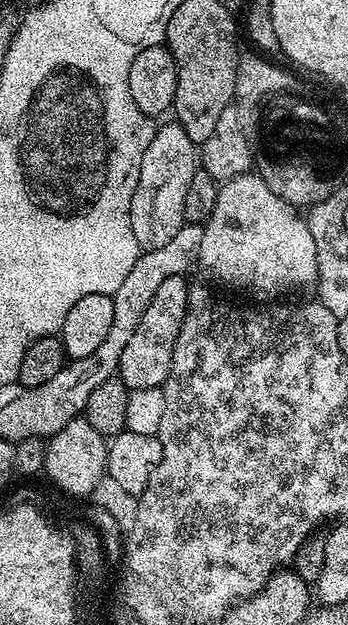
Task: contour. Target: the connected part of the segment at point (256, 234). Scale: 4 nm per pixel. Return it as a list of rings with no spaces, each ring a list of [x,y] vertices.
[[[249,172],[223,183],[218,192],[218,204],[214,204],[214,212],[210,212],[203,228],[198,266],[213,278],[213,283],[221,282],[236,290],[249,290],[252,294],[265,294],[268,297],[265,299],[276,300],[291,295],[288,294],[291,290],[304,290],[307,286],[309,289],[316,281],[318,256],[314,248],[314,236],[310,236],[307,217],[297,207],[274,196],[259,173]]]

